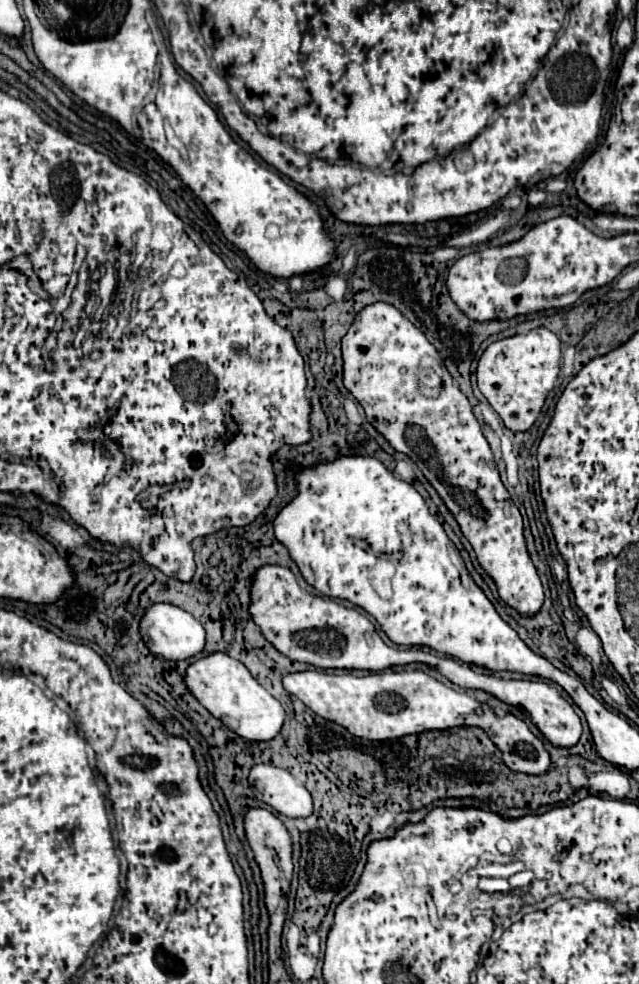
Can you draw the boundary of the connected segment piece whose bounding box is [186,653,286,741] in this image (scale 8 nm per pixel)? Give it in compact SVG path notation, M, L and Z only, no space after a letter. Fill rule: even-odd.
M212 653L192 663L186 669L186 685L216 719L226 721L226 717L230 717L230 729L248 741L270 741L282 729L286 717L282 703L272 697L240 661L226 653Z

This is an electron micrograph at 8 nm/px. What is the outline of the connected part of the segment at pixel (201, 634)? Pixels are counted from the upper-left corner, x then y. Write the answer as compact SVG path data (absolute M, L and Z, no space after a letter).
M156 603L152 605L142 621L140 621L140 633L148 645L148 649L156 655L162 655L164 659L170 661L182 661L182 659L190 659L194 655L198 655L204 645L206 645L206 631L202 627L200 621L196 621L190 613L186 613L184 609L170 605L170 603Z

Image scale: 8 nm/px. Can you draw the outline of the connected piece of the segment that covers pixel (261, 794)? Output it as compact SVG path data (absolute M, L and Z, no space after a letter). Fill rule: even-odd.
M256 765L248 777L254 795L274 807L286 817L308 817L312 815L310 791L294 779L286 769L274 765Z

